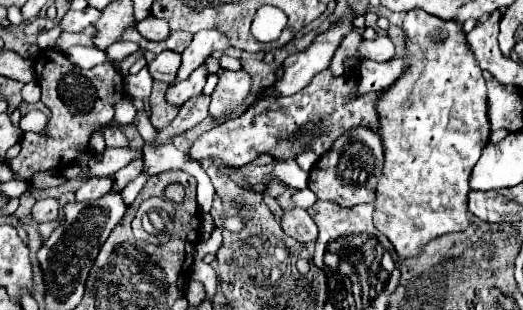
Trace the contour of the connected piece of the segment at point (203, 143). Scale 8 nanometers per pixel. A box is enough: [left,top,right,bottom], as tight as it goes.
[191,68,385,166]

